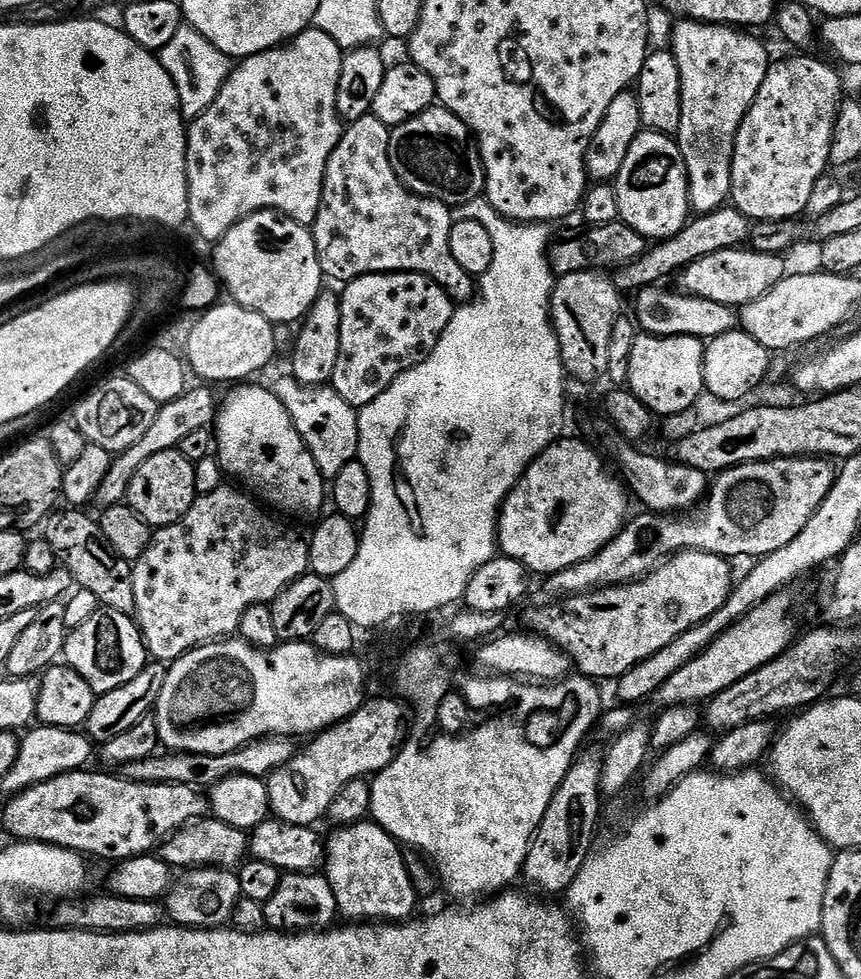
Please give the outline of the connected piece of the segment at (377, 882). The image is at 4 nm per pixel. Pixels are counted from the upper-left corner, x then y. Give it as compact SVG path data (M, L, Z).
M374 822L345 824L335 831L326 840L326 875L339 915L348 922L411 921L418 897L397 840Z

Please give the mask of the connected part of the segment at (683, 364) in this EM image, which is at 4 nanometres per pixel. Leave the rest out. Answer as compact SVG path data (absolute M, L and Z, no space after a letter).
M637 335L629 356L627 389L641 400L652 413L660 416L680 416L692 410L697 398L704 391L704 346L705 341L696 336L650 336Z

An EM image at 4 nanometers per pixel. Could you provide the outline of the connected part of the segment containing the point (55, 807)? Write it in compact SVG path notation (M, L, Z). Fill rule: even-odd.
M88 771L64 772L15 793L9 799L12 801L4 808L5 830L20 842L53 844L88 858L101 856L104 860L119 862L155 853L179 828L209 815L210 805L207 799L191 784L139 784L133 780L125 780L120 774L107 776L104 772Z

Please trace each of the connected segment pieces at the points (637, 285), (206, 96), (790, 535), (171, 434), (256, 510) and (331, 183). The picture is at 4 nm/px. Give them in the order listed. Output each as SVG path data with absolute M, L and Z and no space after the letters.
M725 206L697 215L689 219L688 225L678 234L674 234L668 240L653 243L634 262L630 262L626 267L619 269L615 273L614 283L621 293L635 294L641 288L651 288L664 282L667 276L683 273L698 258L706 258L706 254L718 254L718 250L730 250L747 245L750 240L750 221L747 216L743 216L739 210L731 206Z
M191 26L180 28L158 55L166 74L170 74L178 90L180 112L188 122L200 117L212 105L214 98L218 98L218 90L222 90L234 67L233 57L218 50L218 46L214 46L197 28Z
M781 456L774 460L759 460L753 464L739 464L719 473L711 481L710 487L695 510L687 514L643 514L633 515L617 536L608 543L594 558L586 558L566 570L558 570L547 577L540 588L540 600L545 604L554 604L568 600L571 596L581 596L584 592L593 592L595 588L610 588L614 584L631 584L659 568L665 560L678 552L709 552L715 556L754 556L761 558L771 552L781 550L793 542L811 516L821 506L836 481L837 473L829 461L815 456Z
M189 387L187 392L183 392L178 398L174 398L174 402L159 405L154 418L154 426L150 426L150 430L146 430L146 434L142 434L142 438L138 438L138 442L134 442L134 446L130 446L113 459L110 470L106 470L106 478L102 478L102 486L95 499L95 503L100 504L101 509L113 508L115 504L121 503L127 497L130 481L134 478L134 474L138 474L139 468L148 459L154 458L154 454L179 449L180 443L185 438L190 438L190 434L195 434L203 428L212 428L215 425L218 396L216 400L215 394L211 392L211 390L213 391L211 387L200 387L204 388Z
M221 486L213 492L197 495L196 501L190 506L190 510L186 510L186 514L182 519L165 528L155 529L146 554L142 554L142 558L135 560L132 565L134 602L136 603L134 619L140 625L140 632L144 635L144 645L148 647L148 655L153 661L171 662L182 658L187 652L200 648L203 644L211 644L217 640L235 637L240 630L242 614L246 614L246 610L250 610L250 606L258 606L259 604L271 605L272 601L278 598L278 594L282 594L282 590L286 586L290 586L296 579L309 571L308 540L305 537L300 537L290 525L283 524L283 522L288 522L277 518L267 507L257 503L247 491L241 490L239 487L236 487L238 489L228 487Z
M369 114L358 118L357 121L349 123L347 127L345 127L344 133L340 135L338 146L326 166L326 178L322 186L322 202L318 206L316 221L310 225L320 269L324 271L325 277L327 277L329 281L340 280L339 282L347 282L357 280L360 276L365 276L371 272L417 272L423 276L428 276L434 282L438 282L438 286L442 286L442 290L446 290L448 297L457 305L466 304L477 295L478 284L470 273L462 270L462 266L458 266L454 254L450 254L450 230L452 229L453 223L454 212L449 205L431 196L420 196L416 192L411 192L411 190L400 181L398 174L394 174L394 166L390 166L390 129L387 124L382 123L378 117Z

